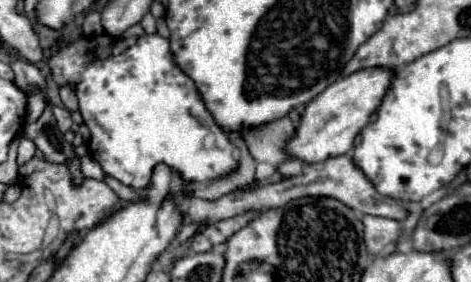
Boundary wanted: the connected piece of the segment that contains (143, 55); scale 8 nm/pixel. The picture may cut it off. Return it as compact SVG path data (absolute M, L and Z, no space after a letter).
M80 35L66 49L60 49L58 55L50 59L50 69L58 85L74 83L76 95L80 101L80 113L88 125L90 137L90 155L102 165L104 173L116 177L124 185L142 191L148 187L152 169L158 163L168 163L190 183L208 183L218 179L224 173L234 171L236 161L232 157L232 143L226 133L214 123L210 113L204 109L204 117L196 119L190 115L190 107L204 107L200 93L190 77L186 77L178 65L172 61L168 39L156 35L144 35L132 47L120 55L110 55L104 61L94 61L96 41L92 37Z

